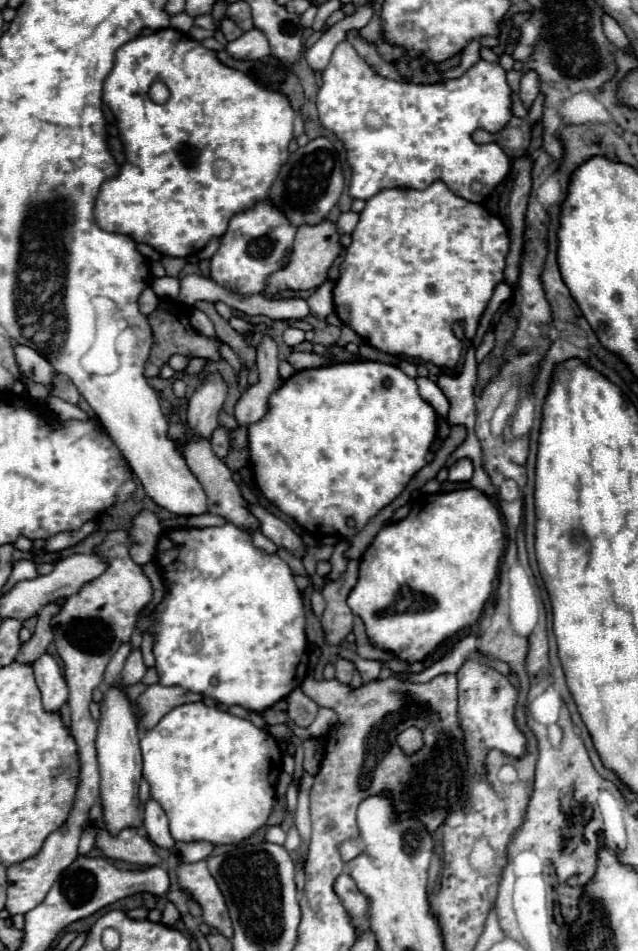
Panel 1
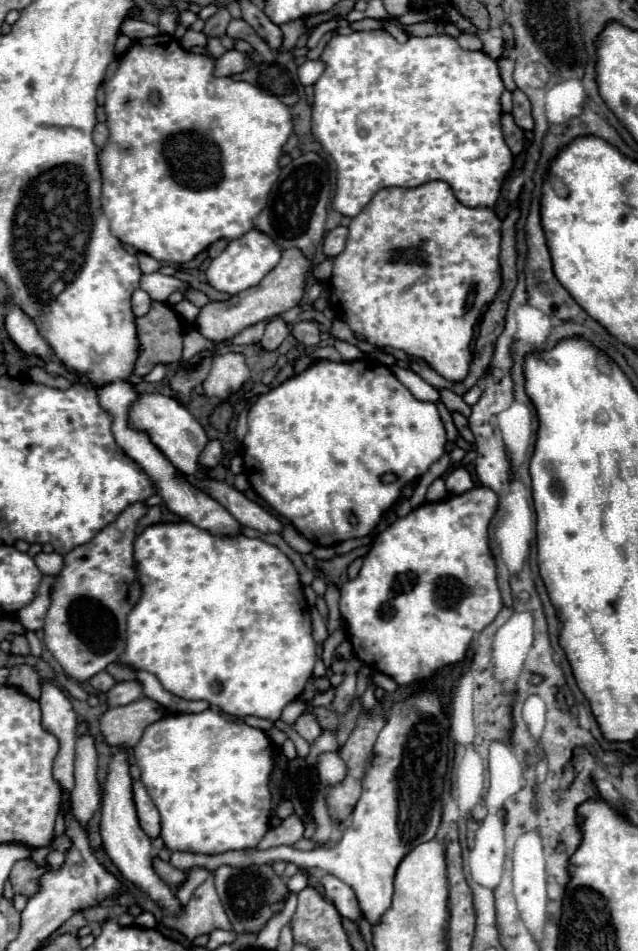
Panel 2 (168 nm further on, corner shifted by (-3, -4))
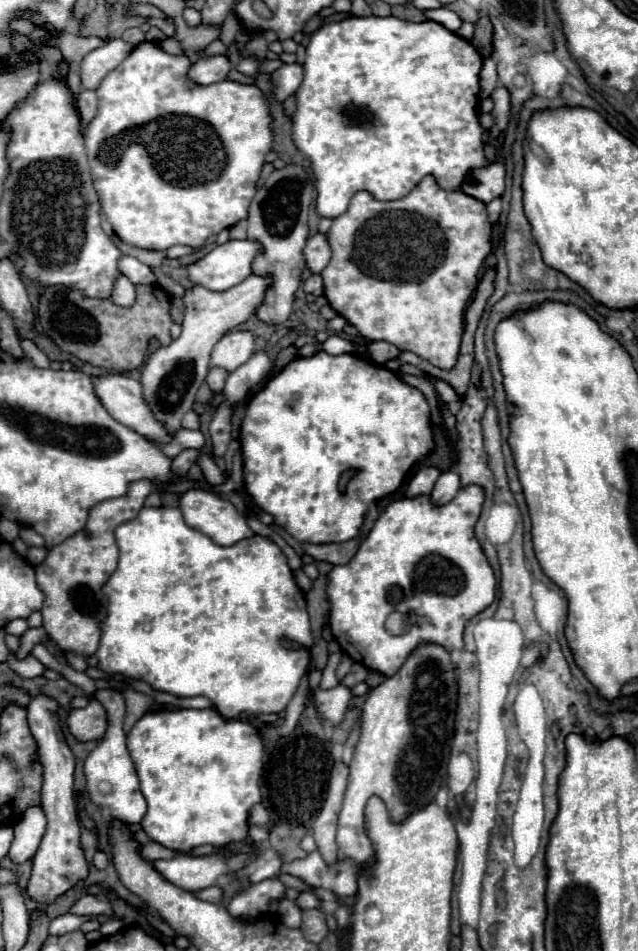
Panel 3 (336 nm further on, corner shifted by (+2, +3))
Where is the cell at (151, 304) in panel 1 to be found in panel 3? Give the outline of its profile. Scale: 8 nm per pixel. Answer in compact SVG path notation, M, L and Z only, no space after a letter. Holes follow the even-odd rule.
M123 276L115 278L115 286L109 300L115 302L117 306L131 306L131 302L135 302L135 286L129 282L129 278Z

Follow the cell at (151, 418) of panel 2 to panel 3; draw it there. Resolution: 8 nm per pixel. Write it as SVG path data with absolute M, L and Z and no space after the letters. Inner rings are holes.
M107 372L107 374L101 374L101 376L93 376L91 378L93 382L93 388L95 388L95 394L97 398L101 400L101 404L105 406L105 410L121 424L125 424L127 428L139 432L141 436L147 436L147 438L153 438L153 440L161 440L161 442L167 442L171 440L171 436L163 430L163 424L161 422L155 422L155 416L151 414L147 402L143 402L143 396L141 396L141 386L135 378L127 376L127 374L119 374L119 372Z

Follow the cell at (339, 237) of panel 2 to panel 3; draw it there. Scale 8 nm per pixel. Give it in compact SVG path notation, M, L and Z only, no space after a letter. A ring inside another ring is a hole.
M323 234L311 236L305 244L303 256L305 256L305 268L309 268L313 274L319 274L331 258L331 248L329 248L325 236Z

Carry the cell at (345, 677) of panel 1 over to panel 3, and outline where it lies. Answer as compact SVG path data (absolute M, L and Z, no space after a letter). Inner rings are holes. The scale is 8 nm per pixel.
M335 686L331 690L315 690L315 706L323 720L331 724L341 724L349 708L351 690L345 686Z

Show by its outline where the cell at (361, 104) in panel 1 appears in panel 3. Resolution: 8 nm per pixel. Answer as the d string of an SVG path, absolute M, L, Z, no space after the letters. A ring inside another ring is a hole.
M351 16L345 18L341 22L329 22L323 24L319 30L315 30L311 34L311 40L305 48L305 64L303 64L303 82L299 86L299 90L295 92L295 100L297 100L297 110L293 114L293 128L291 128L291 138L295 148L305 154L311 160L311 170L315 174L315 188L317 188L317 200L315 200L315 212L321 218L337 218L339 214L343 214L349 206L349 200L365 190L369 192L375 200L399 200L403 196L407 196L425 176L433 176L437 180L437 184L443 190L459 190L459 182L463 182L463 174L467 174L467 170L473 170L475 166L487 166L485 160L485 152L483 152L483 128L479 124L477 118L477 104L479 104L479 70L481 70L481 56L477 54L477 50L463 40L461 36L455 36L453 32L449 32L445 26L437 24L437 22L405 22L399 20L395 16Z

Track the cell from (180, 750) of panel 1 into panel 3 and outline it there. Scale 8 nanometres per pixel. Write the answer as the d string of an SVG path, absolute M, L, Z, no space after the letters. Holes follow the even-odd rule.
M207 708L207 710L155 710L155 712L147 712L141 720L137 720L137 724L131 728L131 732L127 734L127 750L133 758L137 776L139 776L139 784L141 784L141 794L147 800L147 812L141 820L141 828L145 830L145 834L169 848L169 850L179 850L179 852L189 852L197 846L223 846L229 840L241 840L247 836L249 830L249 808L253 804L261 802L261 790L259 790L259 778L261 778L261 768L263 768L263 742L259 738L259 732L243 720L225 720L215 708Z

